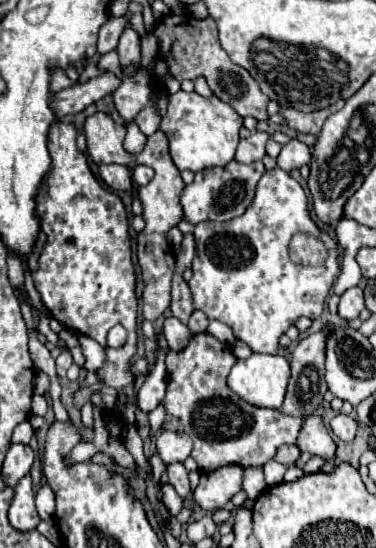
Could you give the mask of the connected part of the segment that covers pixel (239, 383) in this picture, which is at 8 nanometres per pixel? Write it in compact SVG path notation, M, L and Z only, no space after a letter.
M251 354L247 360L237 360L231 368L227 384L233 392L237 392L245 402L263 408L281 408L285 390L289 382L289 362L285 356L279 354Z

